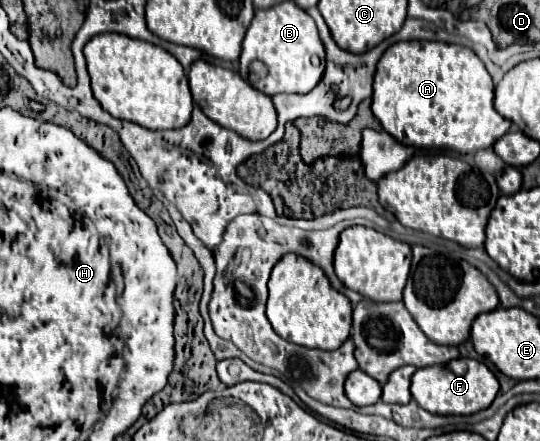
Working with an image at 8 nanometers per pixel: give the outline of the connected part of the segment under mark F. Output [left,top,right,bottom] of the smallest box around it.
[411,359,499,415]

